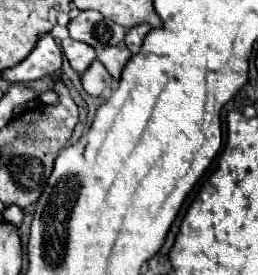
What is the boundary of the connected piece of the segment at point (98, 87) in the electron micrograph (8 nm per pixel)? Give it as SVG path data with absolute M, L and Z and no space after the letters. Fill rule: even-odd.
M95 59L89 69L83 73L81 77L81 83L83 83L83 89L89 93L89 95L101 95L107 87L111 87L113 83L113 77L109 75L109 71Z

